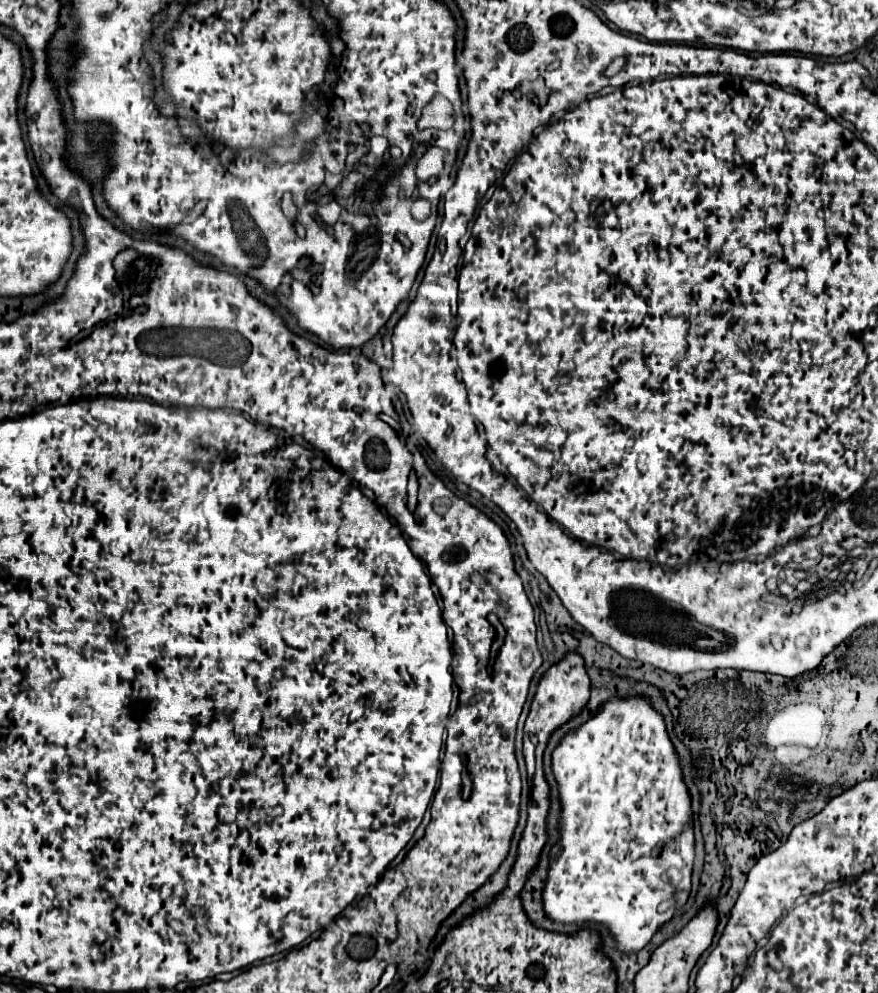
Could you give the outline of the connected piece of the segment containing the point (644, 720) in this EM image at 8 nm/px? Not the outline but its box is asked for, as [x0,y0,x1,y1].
[541,695,695,955]

